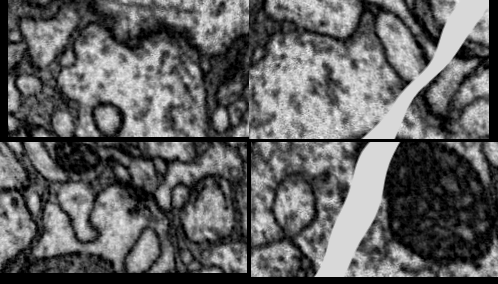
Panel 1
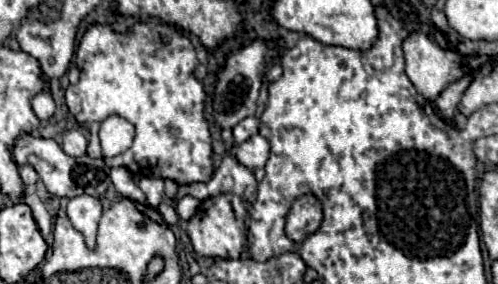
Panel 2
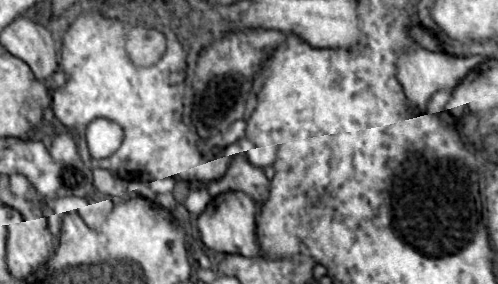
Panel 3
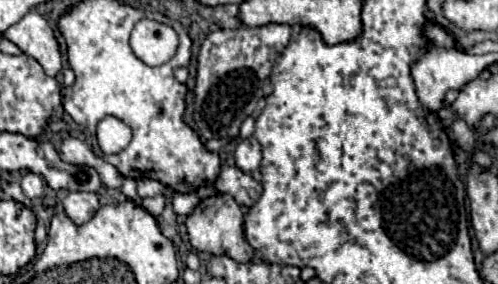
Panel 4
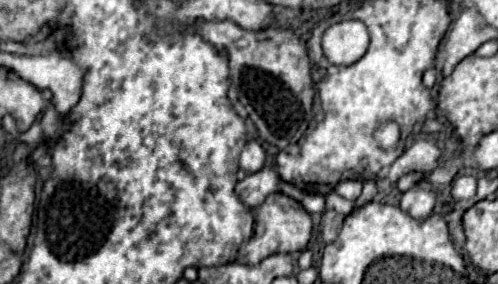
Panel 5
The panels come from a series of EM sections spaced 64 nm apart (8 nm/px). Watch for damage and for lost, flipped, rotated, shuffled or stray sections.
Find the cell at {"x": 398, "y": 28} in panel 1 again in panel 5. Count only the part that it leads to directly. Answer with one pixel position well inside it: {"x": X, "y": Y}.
{"x": 56, "y": 72}

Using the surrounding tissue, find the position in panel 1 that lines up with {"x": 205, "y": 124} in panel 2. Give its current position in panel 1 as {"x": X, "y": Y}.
{"x": 199, "y": 110}

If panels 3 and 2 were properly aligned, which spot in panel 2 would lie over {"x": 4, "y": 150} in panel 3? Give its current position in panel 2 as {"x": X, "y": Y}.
{"x": 15, "y": 147}

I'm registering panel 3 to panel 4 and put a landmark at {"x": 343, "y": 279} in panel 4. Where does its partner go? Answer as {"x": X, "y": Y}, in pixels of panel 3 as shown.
{"x": 354, "y": 276}

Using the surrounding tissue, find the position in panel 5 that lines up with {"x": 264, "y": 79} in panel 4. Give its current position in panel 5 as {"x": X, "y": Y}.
{"x": 233, "y": 79}

